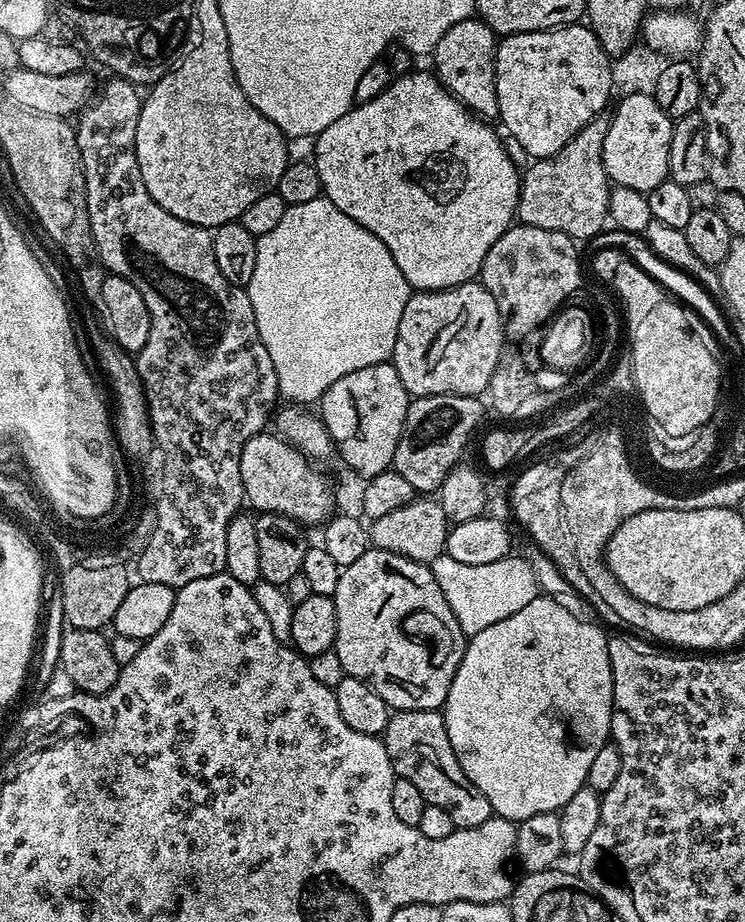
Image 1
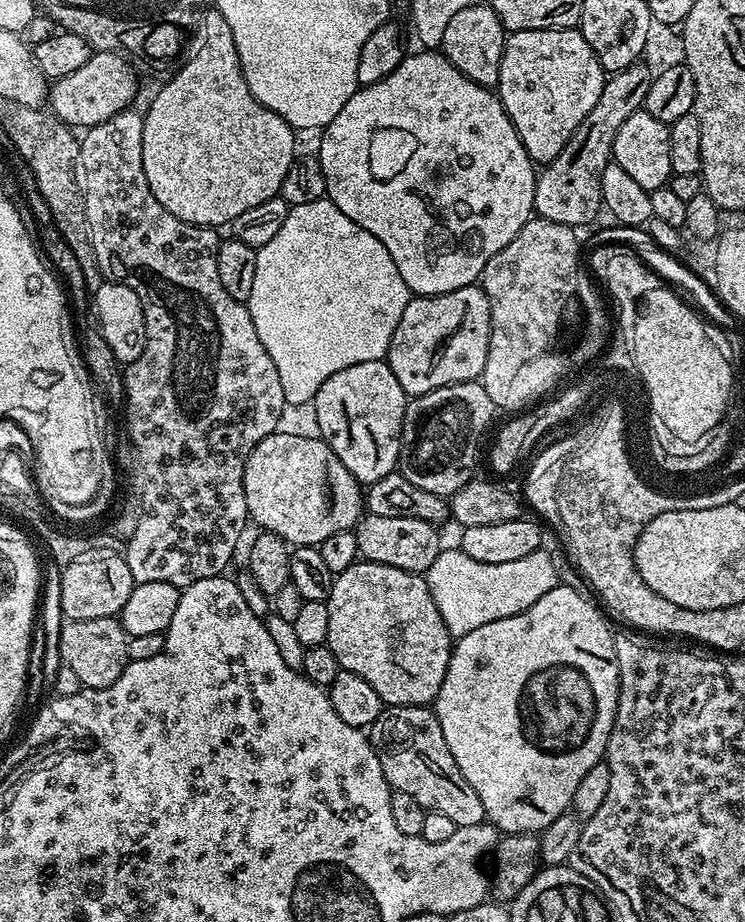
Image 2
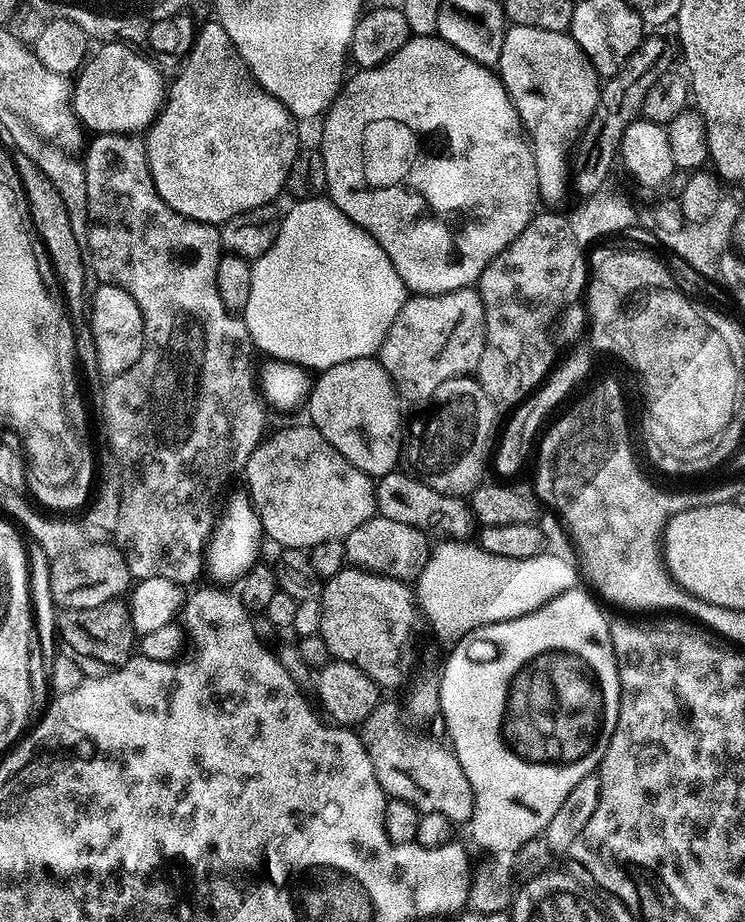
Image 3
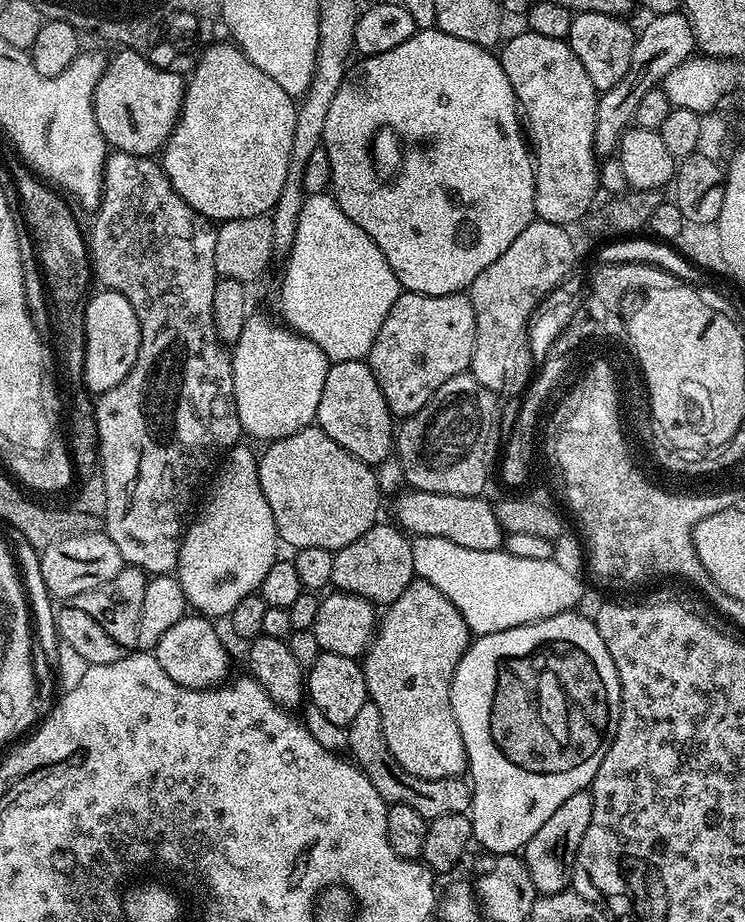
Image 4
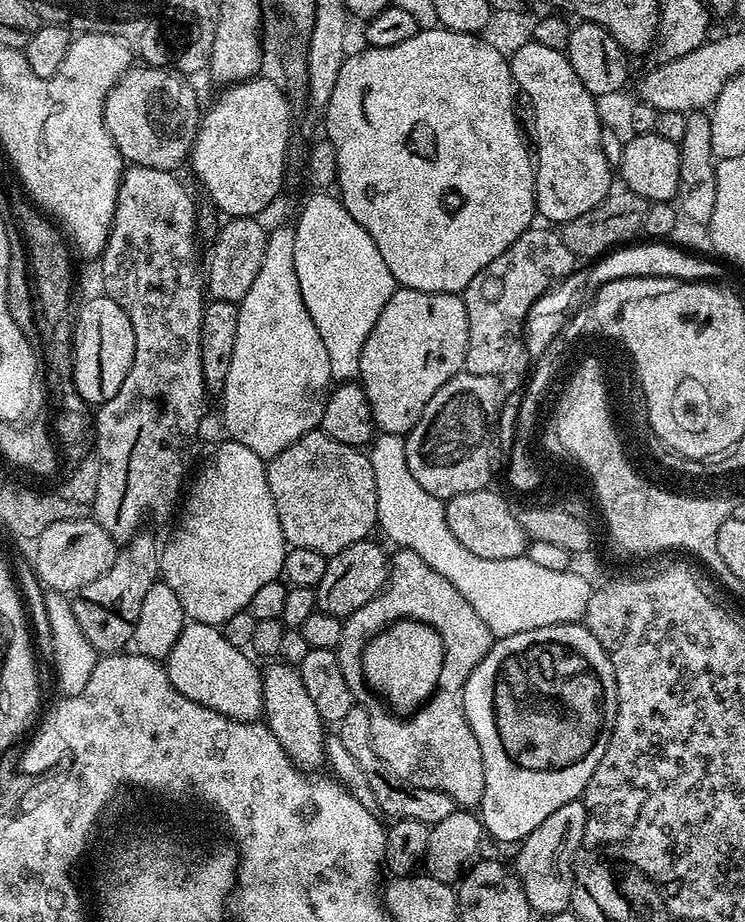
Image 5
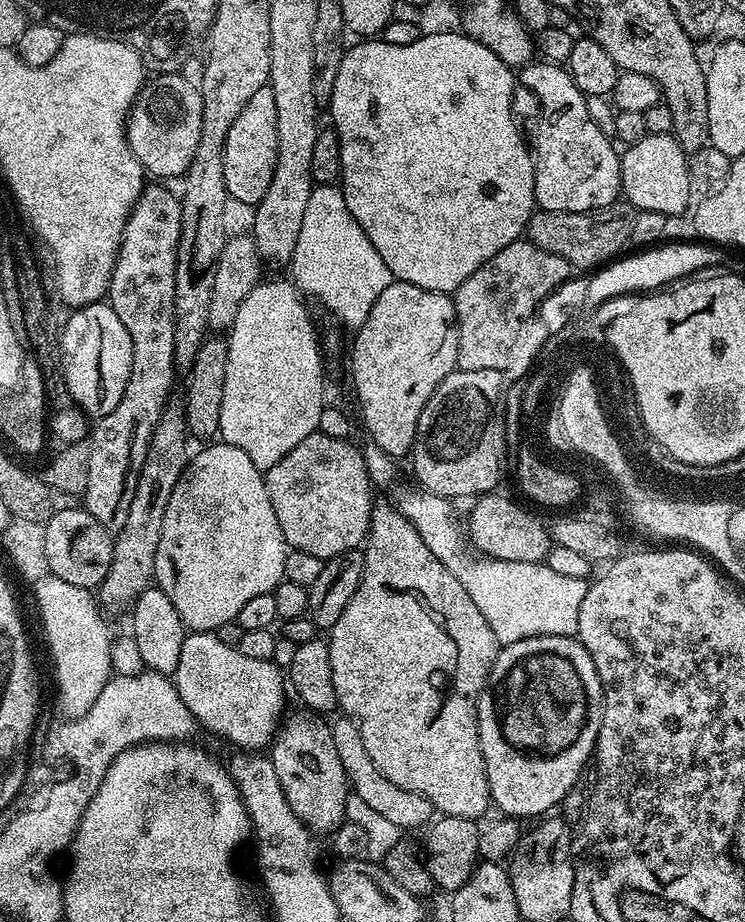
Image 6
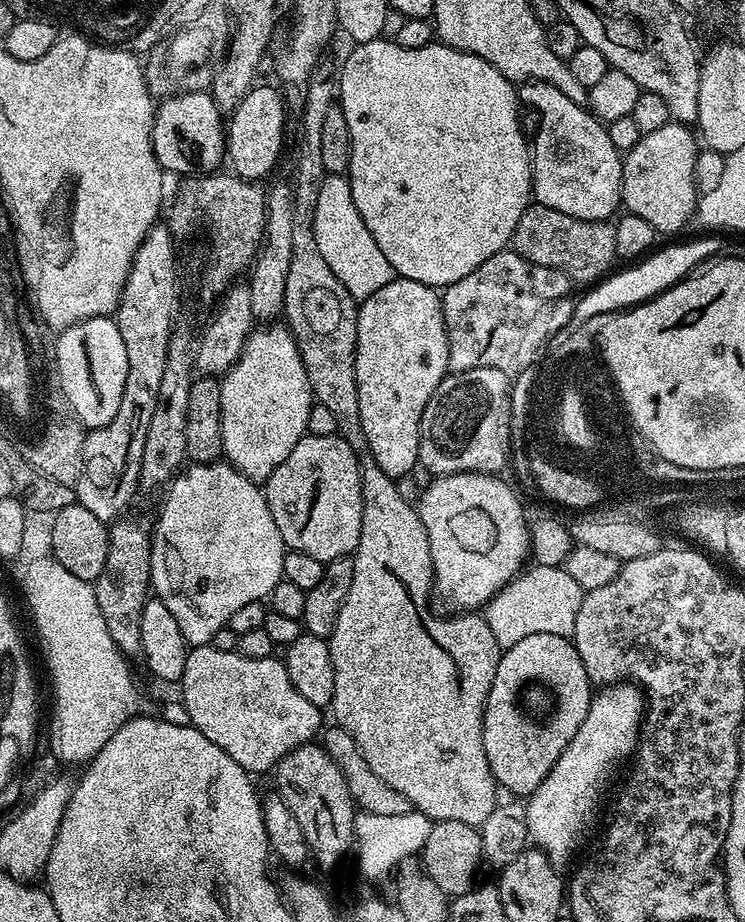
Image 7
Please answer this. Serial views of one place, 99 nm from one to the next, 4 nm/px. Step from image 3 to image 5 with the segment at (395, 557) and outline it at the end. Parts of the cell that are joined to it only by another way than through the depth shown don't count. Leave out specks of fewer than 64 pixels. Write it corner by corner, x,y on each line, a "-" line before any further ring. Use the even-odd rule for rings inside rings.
375,539
359,540
354,546
346,546
346,550
338,550
338,554
328,557
326,571
322,573
322,582
315,586
316,607
321,612
331,616
346,618
354,614
370,598
374,598
388,583
388,569
390,556
380,544
375,544

